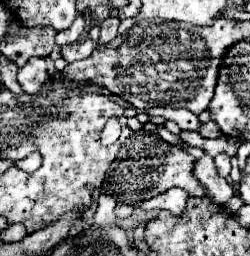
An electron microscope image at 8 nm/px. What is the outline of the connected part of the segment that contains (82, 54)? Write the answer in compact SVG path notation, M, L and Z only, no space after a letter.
M86 39L84 43L64 45L64 47L62 47L62 57L66 59L66 63L74 63L74 61L78 61L78 59L90 57L94 49L96 49L96 41L94 41L94 39Z

